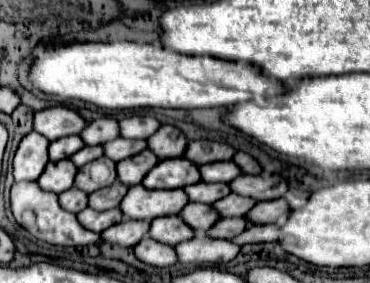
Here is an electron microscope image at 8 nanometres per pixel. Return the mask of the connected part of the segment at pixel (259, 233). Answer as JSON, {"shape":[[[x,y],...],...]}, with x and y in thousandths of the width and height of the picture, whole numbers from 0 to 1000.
{"shape":[[[673,795],[673,809],[657,830],[630,837],[635,866],[668,866],[668,859],[711,859],[711,852],[749,852],[754,845],[754,802],[749,795]]]}

